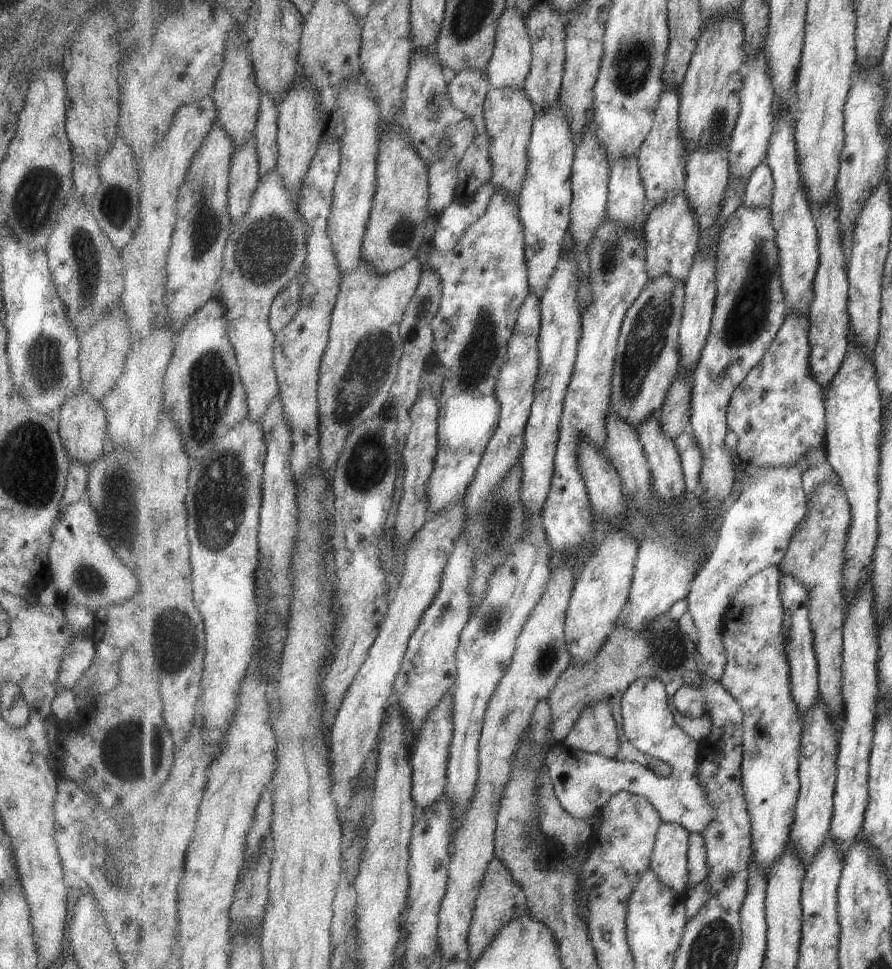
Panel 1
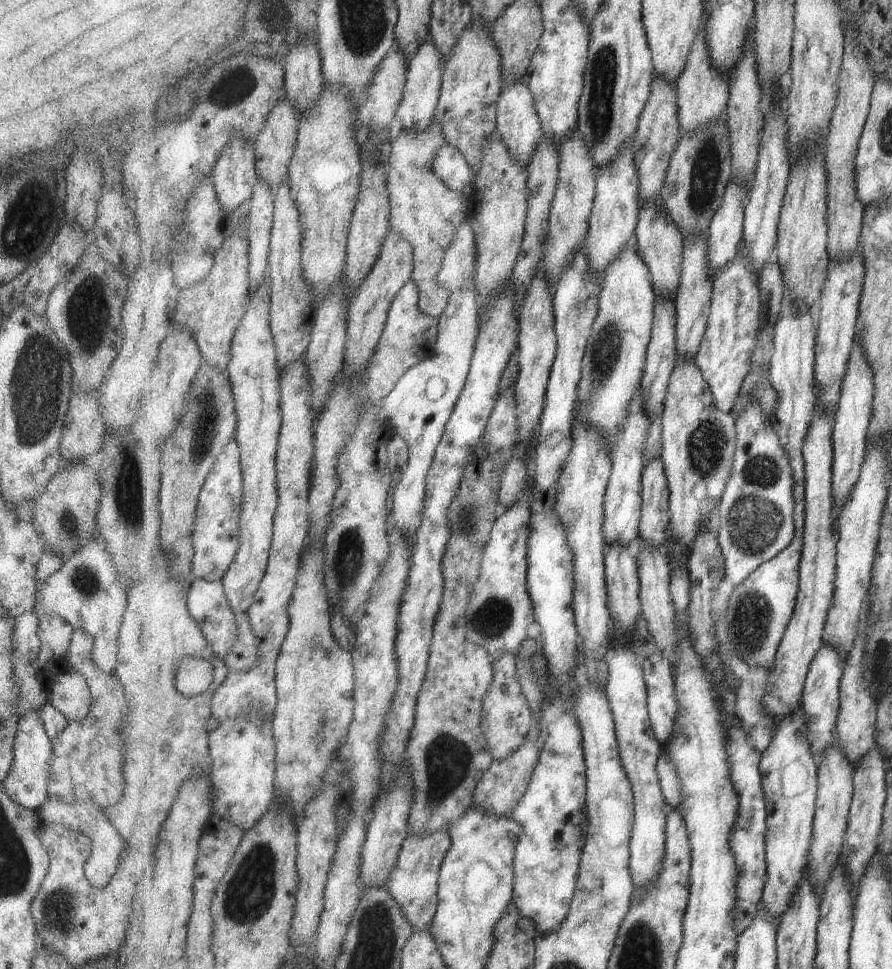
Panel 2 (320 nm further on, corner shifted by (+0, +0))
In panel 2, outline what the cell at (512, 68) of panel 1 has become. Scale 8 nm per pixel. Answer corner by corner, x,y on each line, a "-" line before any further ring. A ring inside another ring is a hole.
517,77
505,80
498,102
496,121
498,122
498,135
503,138
512,158
516,159
521,167
527,169
534,159
539,143
545,138
544,128
536,109
536,99
529,84
525,84

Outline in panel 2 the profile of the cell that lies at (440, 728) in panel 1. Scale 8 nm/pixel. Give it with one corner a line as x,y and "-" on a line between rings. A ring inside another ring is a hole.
439,830
433,834
415,834
410,832
404,841
397,860
397,867
391,874
387,888
393,894
397,904
404,911
405,918
413,926
414,932
421,932
425,928
431,928
440,905
438,889
440,886
440,871
445,856
452,849
452,839
447,831

